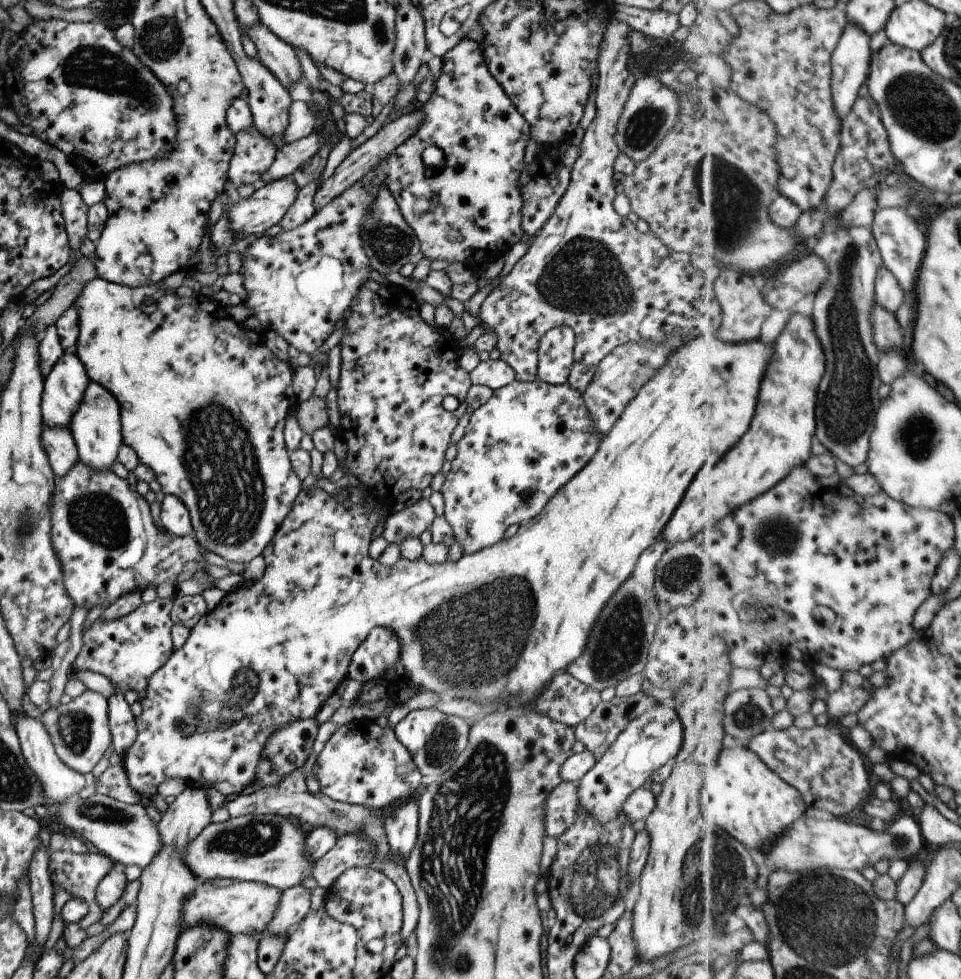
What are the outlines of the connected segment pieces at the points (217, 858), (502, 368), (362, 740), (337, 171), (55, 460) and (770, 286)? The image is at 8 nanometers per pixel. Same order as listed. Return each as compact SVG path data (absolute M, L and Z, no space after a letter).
M277 814L230 817L220 823L207 824L187 844L183 860L199 881L231 878L261 882L282 891L311 876L315 862L305 854L307 831L307 827L298 825L293 819Z
M494 355L486 361L479 361L467 373L467 378L473 385L483 385L494 391L509 384L514 379L514 372L506 362Z
M369 720L337 728L316 756L310 774L317 778L323 796L379 812L395 802L403 803L422 789L421 774L392 729L380 728Z
M416 110L406 115L401 115L391 122L385 122L384 125L369 139L365 140L363 144L357 146L355 149L351 149L350 152L341 160L340 164L334 168L331 176L327 178L316 188L313 193L313 208L318 211L323 208L325 204L329 204L333 198L337 198L339 194L343 194L349 186L353 186L357 180L364 177L370 170L375 170L379 167L388 154L391 154L391 150L395 150L395 147L407 140L408 136L412 136L415 128L419 126L419 122L423 120L424 114L422 110Z
M41 424L39 440L54 478L61 478L63 474L67 474L67 470L78 460L75 443L68 428L59 428L59 426L49 428Z
M811 252L801 260L792 262L781 276L767 282L763 290L765 302L775 310L779 308L781 312L787 312L804 296L815 296L817 290L821 290L829 280L829 274L827 262Z

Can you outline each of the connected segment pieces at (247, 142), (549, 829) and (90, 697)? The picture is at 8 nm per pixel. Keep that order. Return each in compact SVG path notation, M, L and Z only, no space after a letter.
M253 125L247 132L239 132L235 138L227 180L234 188L238 188L241 184L253 186L271 166L276 153L275 146L265 136L261 138Z
M561 781L551 790L543 804L543 826L545 835L557 838L572 822L575 822L578 809L577 784Z
M89 689L72 698L68 704L58 703L55 708L44 709L39 722L47 731L59 760L79 774L87 774L103 758L111 744L108 729L108 704L100 693Z

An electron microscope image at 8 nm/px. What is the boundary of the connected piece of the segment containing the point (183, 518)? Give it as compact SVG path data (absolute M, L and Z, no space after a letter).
M165 495L160 502L159 522L162 529L173 536L192 535L188 510L185 505L173 495Z

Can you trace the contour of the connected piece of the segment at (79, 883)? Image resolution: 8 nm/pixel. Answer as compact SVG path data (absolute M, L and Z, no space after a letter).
M64 847L60 851L50 851L48 854L48 871L49 880L51 880L51 888L54 886L62 888L64 891L74 897L81 898L87 904L87 913L78 921L77 926L86 929L94 922L99 922L105 910L99 908L97 900L95 900L96 888L100 880L109 870L113 868L113 862L108 856L97 850L89 849L83 854L75 854L68 847Z

